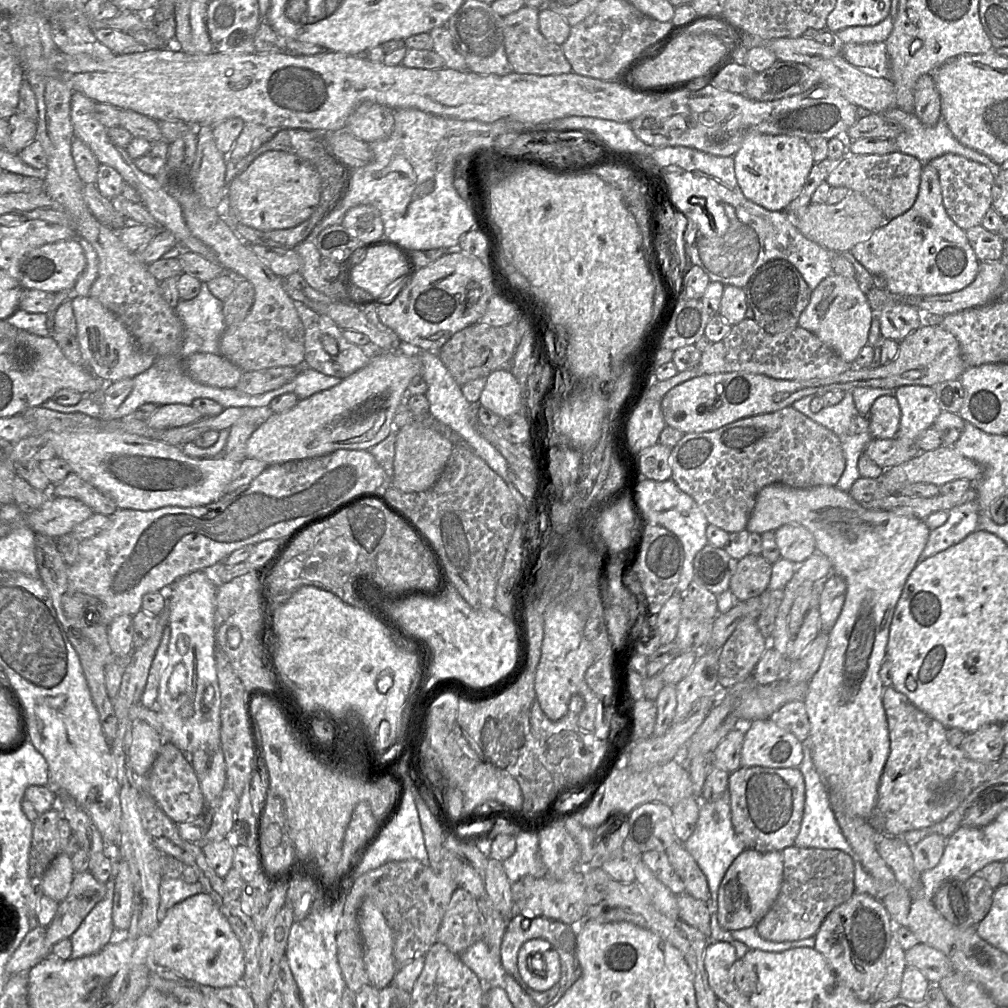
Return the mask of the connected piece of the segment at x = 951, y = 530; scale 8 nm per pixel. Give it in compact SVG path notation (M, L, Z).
M971 501L951 509L948 520L942 526L930 531L919 562L959 543L969 534L978 530L980 510L982 509L977 501Z

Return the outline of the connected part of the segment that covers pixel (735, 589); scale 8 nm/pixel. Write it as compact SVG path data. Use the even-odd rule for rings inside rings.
M749 553L737 563L730 580L730 590L737 601L762 595L768 590L772 564L761 554Z

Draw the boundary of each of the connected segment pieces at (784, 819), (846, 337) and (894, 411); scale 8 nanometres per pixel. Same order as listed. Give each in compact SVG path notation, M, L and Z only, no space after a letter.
M741 766L730 774L731 821L737 838L746 848L780 851L794 845L805 805L805 782L798 767Z
M832 274L812 290L809 303L798 319L798 326L816 335L842 360L851 364L868 343L872 310L855 278Z
M893 395L882 396L873 403L869 418L869 432L873 439L896 437L901 419L901 410Z

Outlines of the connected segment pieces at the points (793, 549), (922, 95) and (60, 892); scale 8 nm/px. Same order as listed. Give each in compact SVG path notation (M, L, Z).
M785 524L774 531L782 558L800 565L817 552L813 534L799 524Z
M932 75L921 76L914 87L914 113L926 126L937 123L940 115L940 95Z
M59 853L42 876L43 894L54 901L63 901L74 878L71 856Z

